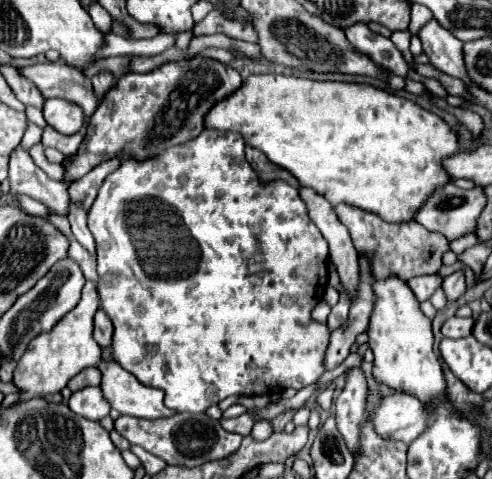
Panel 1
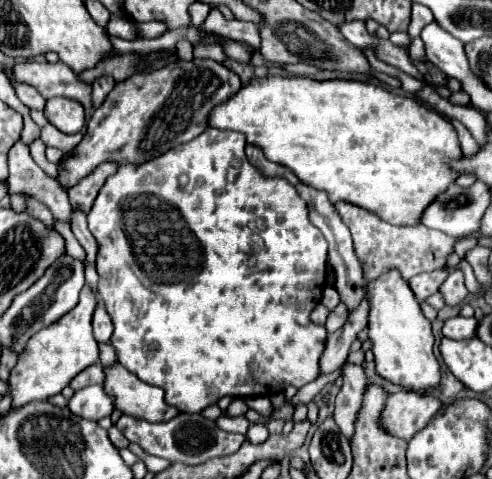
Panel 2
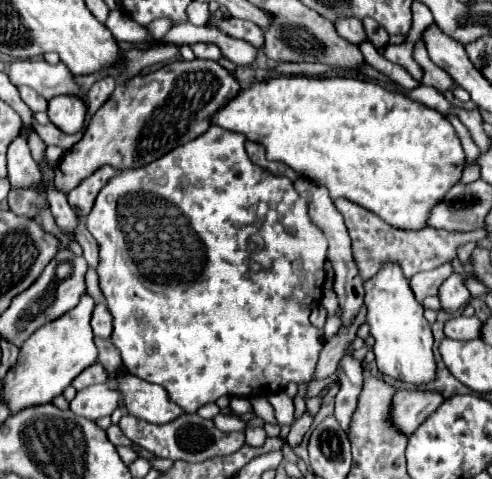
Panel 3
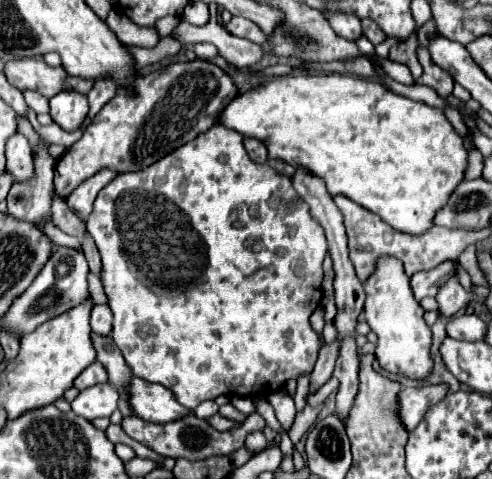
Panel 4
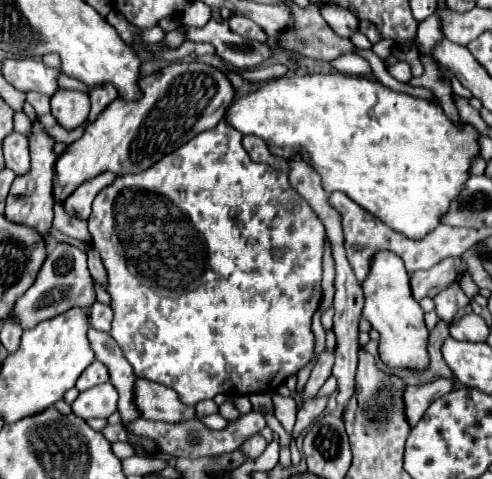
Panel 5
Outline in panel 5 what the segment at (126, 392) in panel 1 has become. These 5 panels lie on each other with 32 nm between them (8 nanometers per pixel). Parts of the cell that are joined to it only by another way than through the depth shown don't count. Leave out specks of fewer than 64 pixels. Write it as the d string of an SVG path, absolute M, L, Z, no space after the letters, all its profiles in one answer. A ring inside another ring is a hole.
M140 378L136 382L136 406L142 412L142 418L158 420L158 422L186 422L196 418L194 406L188 406L180 400L178 392L172 388L164 388L162 384Z

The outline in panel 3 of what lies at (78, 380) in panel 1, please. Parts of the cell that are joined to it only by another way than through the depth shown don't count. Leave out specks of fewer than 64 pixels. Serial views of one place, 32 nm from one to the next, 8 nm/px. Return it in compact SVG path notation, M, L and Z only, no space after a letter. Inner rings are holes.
M96 362L96 364L88 366L88 368L72 382L72 386L74 386L76 390L82 390L82 388L92 386L92 384L98 384L98 382L108 382L108 374L106 374L104 366L100 366L100 364Z

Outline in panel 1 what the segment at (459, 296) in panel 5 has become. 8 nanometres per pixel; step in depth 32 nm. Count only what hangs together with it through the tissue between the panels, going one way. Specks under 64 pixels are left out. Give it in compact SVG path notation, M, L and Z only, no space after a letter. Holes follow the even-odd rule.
M454 272L454 274L450 274L450 276L446 276L444 278L444 282L442 282L442 290L444 290L444 294L446 294L446 298L448 298L448 302L456 302L460 296L464 296L464 292L466 292L466 284L464 284L464 272Z

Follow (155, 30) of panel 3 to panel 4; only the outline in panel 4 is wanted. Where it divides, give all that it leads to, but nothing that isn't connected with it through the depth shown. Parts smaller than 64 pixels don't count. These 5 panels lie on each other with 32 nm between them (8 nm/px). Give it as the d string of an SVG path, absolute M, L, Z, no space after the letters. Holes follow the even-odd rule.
M166 16L164 18L159 19L154 25L154 28L158 30L160 38L163 38L164 36L170 34L172 30L179 25L179 23L180 20L176 17Z

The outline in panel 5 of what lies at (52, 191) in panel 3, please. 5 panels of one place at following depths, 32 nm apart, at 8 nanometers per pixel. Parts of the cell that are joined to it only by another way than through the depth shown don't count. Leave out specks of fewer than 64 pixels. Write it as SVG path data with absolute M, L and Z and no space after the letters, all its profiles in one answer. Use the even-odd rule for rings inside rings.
M54 204L54 228L60 230L62 234L66 234L66 236L70 236L70 238L74 238L78 242L82 242L84 246L92 244L92 236L90 236L88 224L84 220L68 216L62 210L62 204Z

